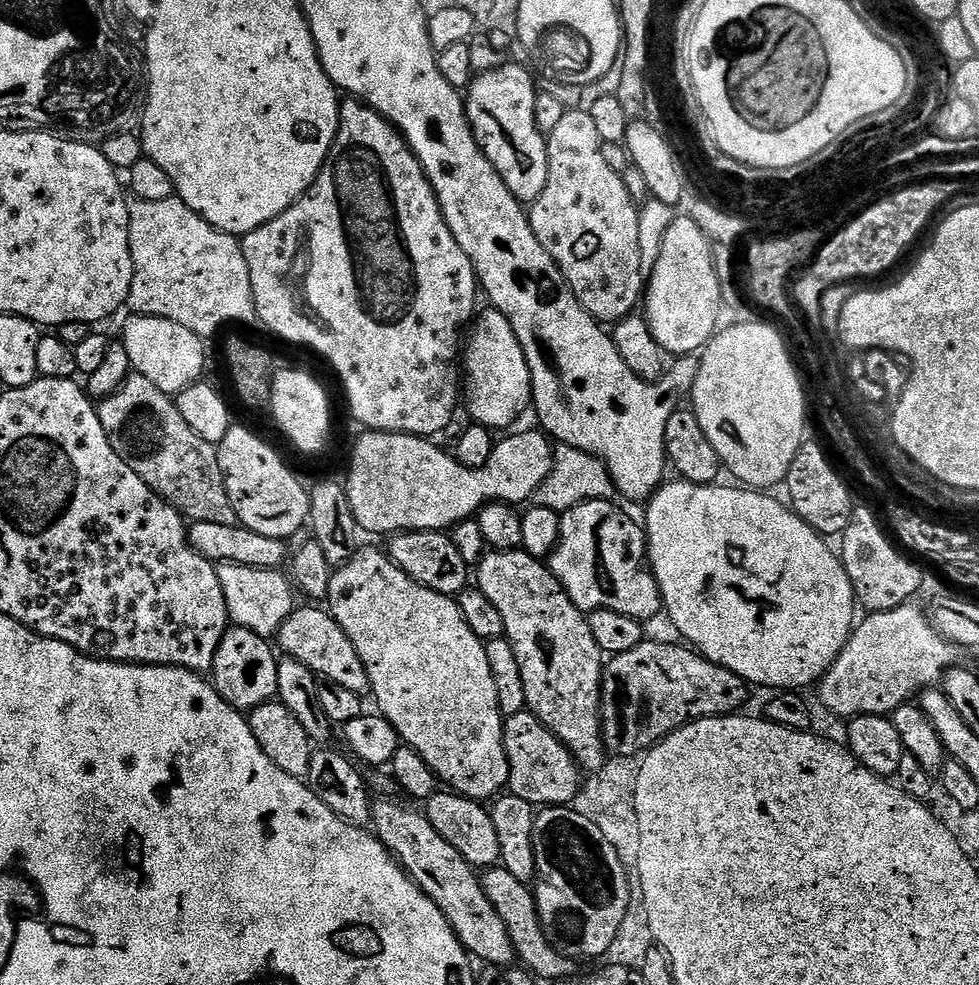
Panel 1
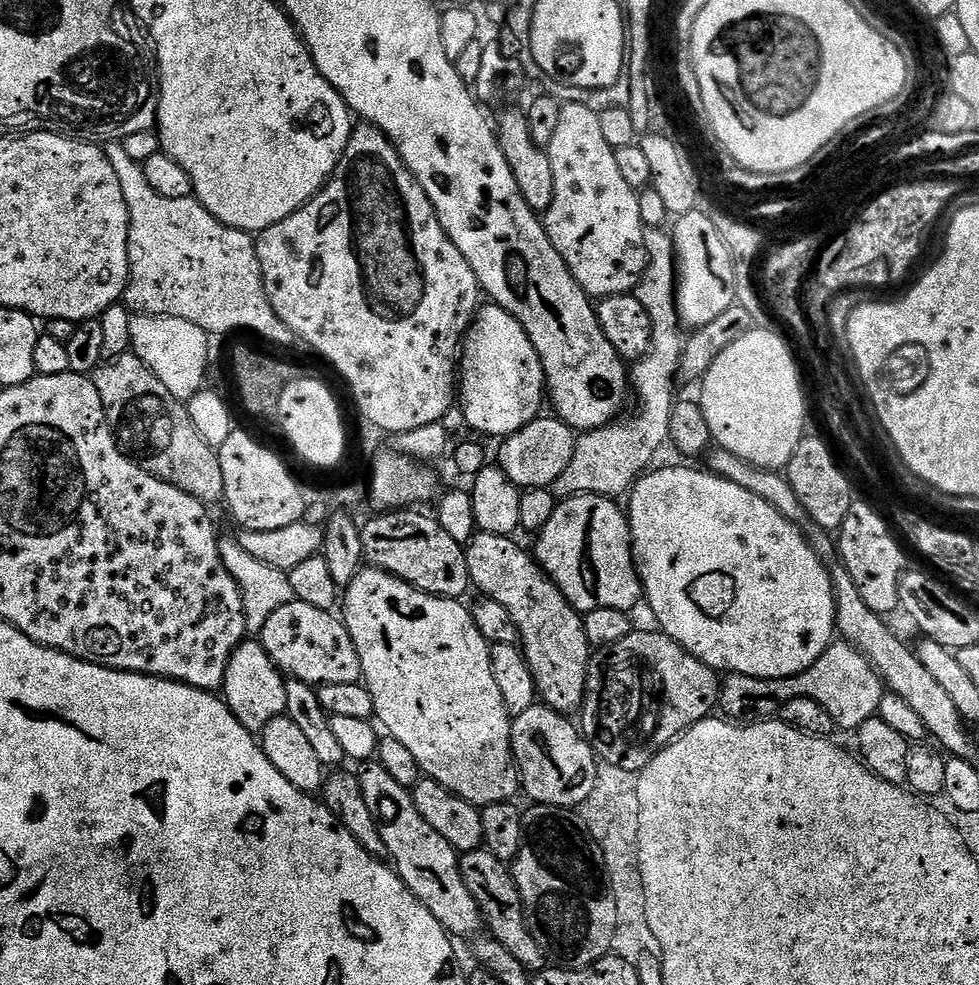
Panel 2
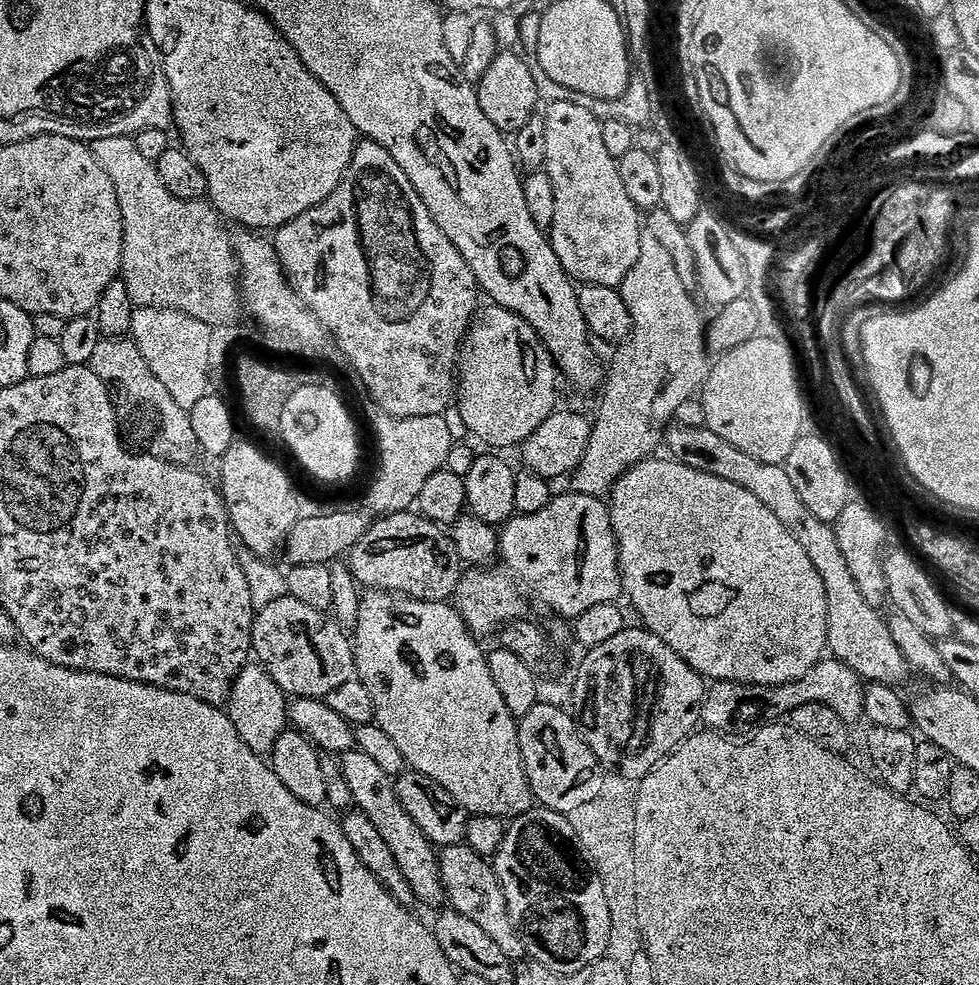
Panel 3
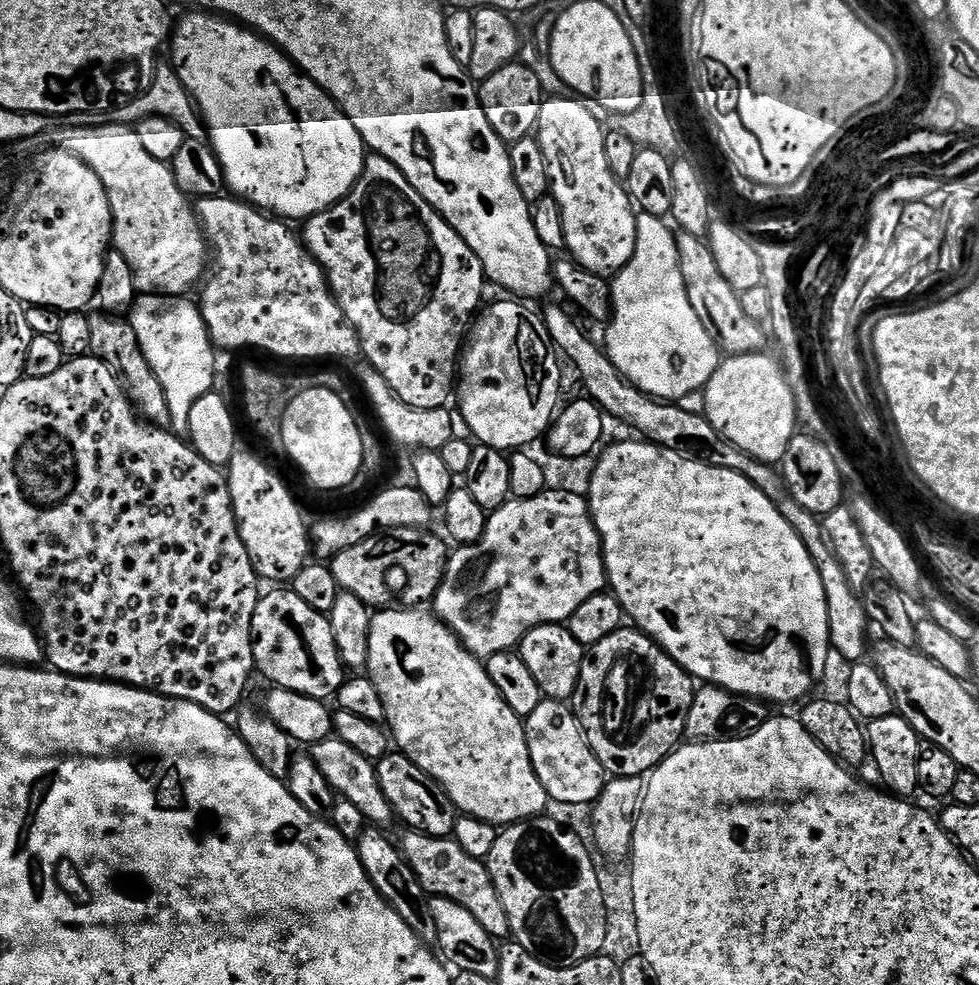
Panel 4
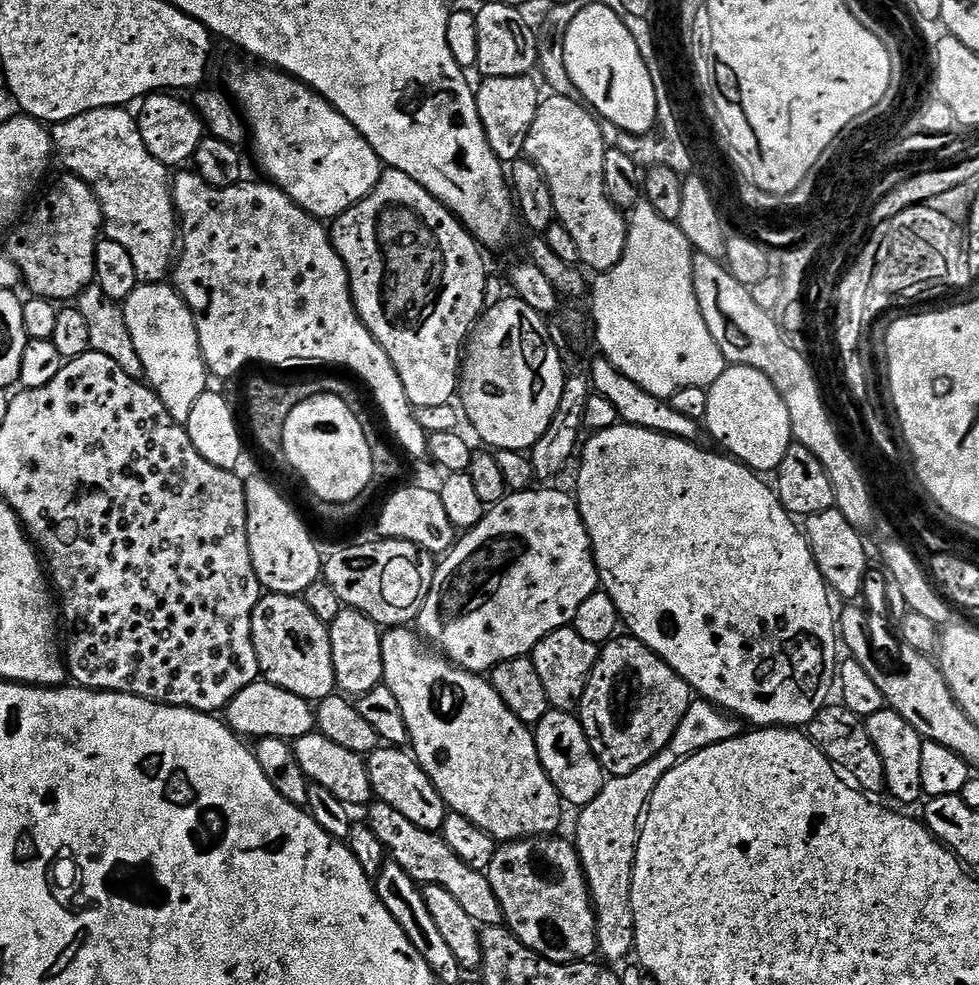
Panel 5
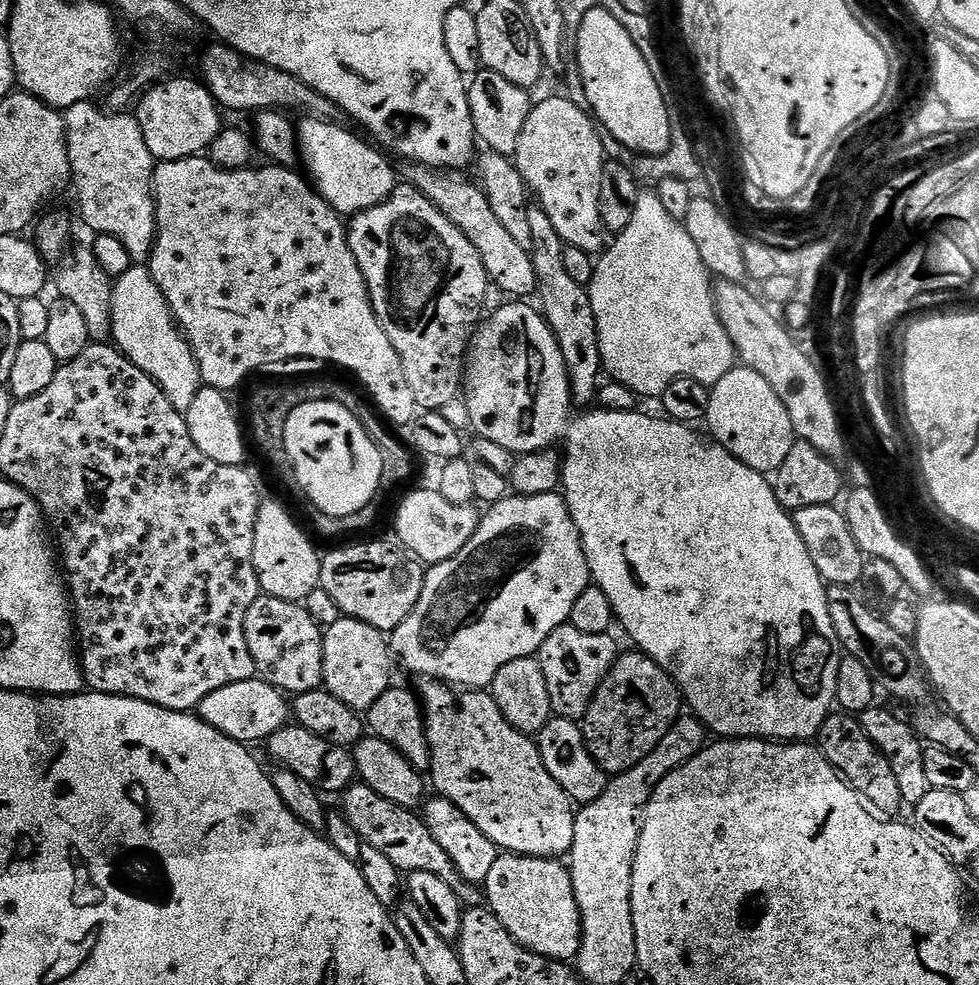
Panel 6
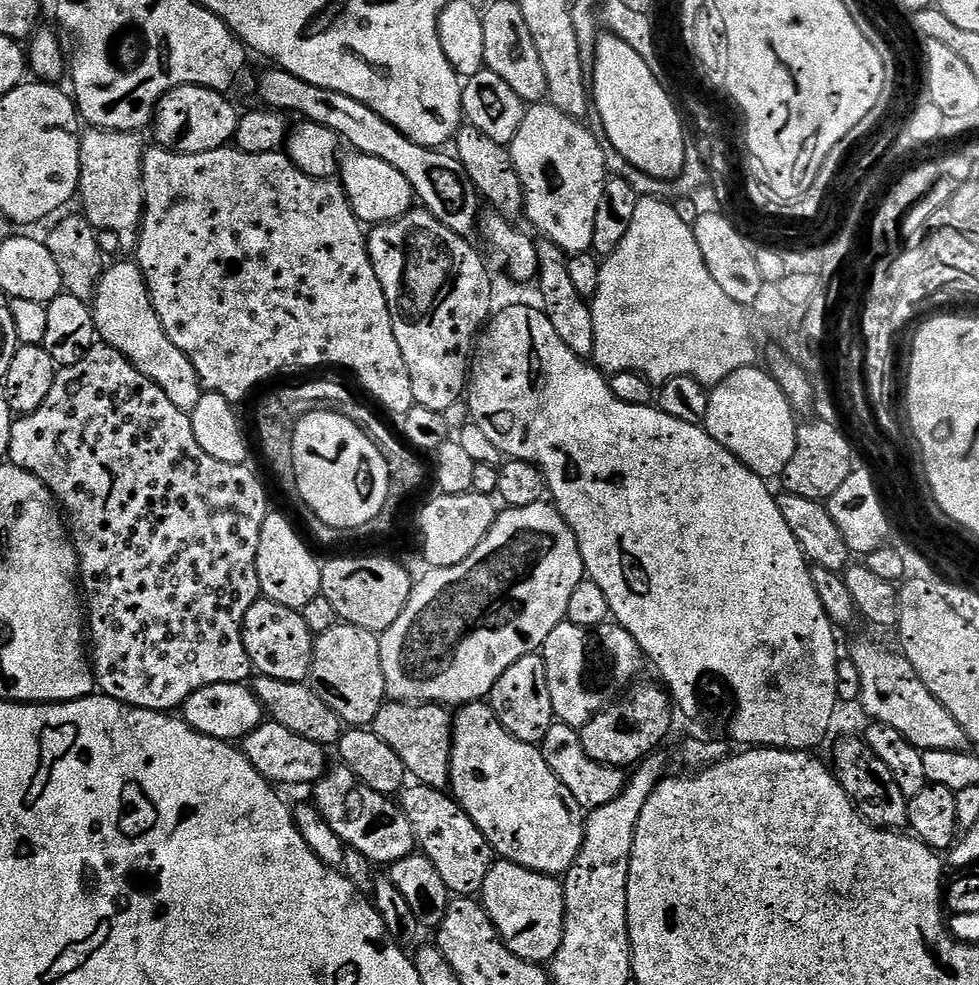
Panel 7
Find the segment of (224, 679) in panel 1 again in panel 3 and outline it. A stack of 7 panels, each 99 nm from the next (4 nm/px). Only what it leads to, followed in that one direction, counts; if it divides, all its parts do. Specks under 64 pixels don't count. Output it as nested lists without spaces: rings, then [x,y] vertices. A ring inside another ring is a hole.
[[[249,662],[232,683],[226,711],[234,730],[238,730],[238,738],[242,738],[246,746],[250,746],[253,754],[268,758],[274,750],[274,742],[278,742],[278,738],[289,731],[289,705],[285,692],[280,689],[278,682],[274,682],[274,678],[270,678],[266,669],[258,662]]]

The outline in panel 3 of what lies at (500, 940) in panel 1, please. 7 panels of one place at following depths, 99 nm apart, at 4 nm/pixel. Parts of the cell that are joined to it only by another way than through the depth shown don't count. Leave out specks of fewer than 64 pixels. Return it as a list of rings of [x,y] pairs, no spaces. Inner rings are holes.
[[[359,750],[346,752],[339,757],[340,769],[346,778],[346,786],[350,786],[352,803],[366,818],[370,818],[370,823],[378,829],[378,835],[385,840],[386,846],[390,846],[398,867],[402,869],[402,874],[406,877],[406,882],[410,882],[410,888],[414,890],[417,901],[424,904],[444,904],[446,897],[444,894],[444,883],[440,873],[440,857],[436,845],[429,842],[426,834],[418,830],[414,818],[402,810],[402,802],[396,793],[396,781],[386,770],[381,770],[379,766]]]

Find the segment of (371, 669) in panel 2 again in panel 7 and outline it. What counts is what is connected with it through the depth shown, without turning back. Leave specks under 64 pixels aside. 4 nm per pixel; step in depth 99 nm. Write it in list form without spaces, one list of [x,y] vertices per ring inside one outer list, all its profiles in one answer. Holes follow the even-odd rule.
[[[477,702],[463,705],[452,717],[452,770],[450,792],[466,814],[482,830],[490,842],[493,853],[547,876],[563,877],[578,858],[584,845],[585,809],[580,807],[578,798],[562,786],[562,782],[550,770],[543,751],[535,744],[527,744],[514,738],[498,722],[491,703]]]

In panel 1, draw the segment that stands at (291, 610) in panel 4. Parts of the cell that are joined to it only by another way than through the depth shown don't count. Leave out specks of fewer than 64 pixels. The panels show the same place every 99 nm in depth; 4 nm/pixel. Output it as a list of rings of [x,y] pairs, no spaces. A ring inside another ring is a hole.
[[[320,606],[308,607],[312,608],[297,607],[290,614],[290,618],[286,618],[286,622],[282,622],[278,633],[279,651],[285,656],[298,658],[298,662],[302,662],[302,666],[310,666],[310,670],[316,673],[317,677],[330,682],[338,682],[338,686],[346,686],[346,690],[354,690],[354,694],[358,694],[361,698],[367,697],[370,692],[370,678],[366,674],[366,666],[362,662],[362,658],[358,658],[358,650],[354,650],[354,642],[350,642],[350,638],[346,638],[342,626],[338,626],[338,622],[332,617],[331,612]]]

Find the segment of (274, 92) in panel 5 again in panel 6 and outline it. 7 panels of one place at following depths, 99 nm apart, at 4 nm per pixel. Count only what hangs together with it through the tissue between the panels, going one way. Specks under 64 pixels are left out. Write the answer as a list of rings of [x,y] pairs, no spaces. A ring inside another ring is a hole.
[[[304,118],[301,121],[298,124],[298,144],[302,149],[302,164],[304,160],[307,175],[321,198],[341,217],[351,218],[358,212],[378,206],[398,187],[396,172],[387,160],[389,157],[363,135],[355,136],[331,120]]]

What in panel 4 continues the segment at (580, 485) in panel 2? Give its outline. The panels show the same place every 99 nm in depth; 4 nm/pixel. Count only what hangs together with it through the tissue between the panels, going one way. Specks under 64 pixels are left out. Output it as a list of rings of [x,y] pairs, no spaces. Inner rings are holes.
[[[640,212],[636,217],[636,245],[630,262],[621,272],[615,273],[612,285],[612,319],[607,325],[608,344],[606,355],[612,364],[635,388],[661,402],[677,402],[683,395],[707,388],[712,375],[722,363],[722,353],[715,340],[702,326],[702,318],[694,314],[682,282],[682,270],[678,262],[676,232],[667,228],[665,221]]]

